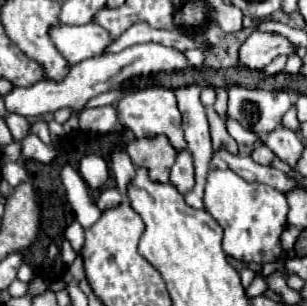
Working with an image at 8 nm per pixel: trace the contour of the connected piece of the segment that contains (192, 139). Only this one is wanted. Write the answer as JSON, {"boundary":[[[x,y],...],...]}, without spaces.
{"boundary":[[[198,85],[180,87],[174,93],[176,93],[178,109],[182,113],[186,143],[194,157],[194,167],[196,167],[196,185],[188,195],[184,195],[184,199],[190,207],[202,209],[204,207],[202,195],[204,195],[208,163],[210,163],[210,157],[214,151],[212,143],[210,143],[210,133],[208,133],[206,111],[204,111],[204,105],[200,103],[200,87]]]}

